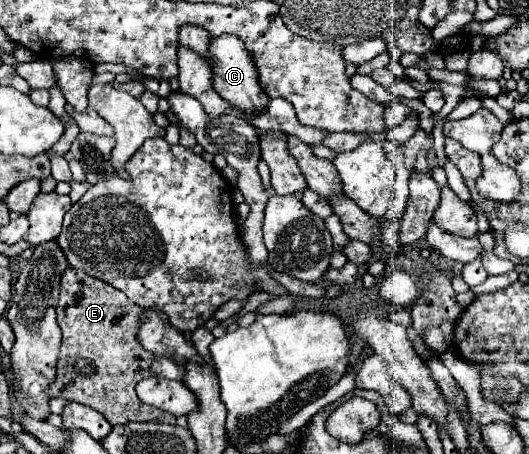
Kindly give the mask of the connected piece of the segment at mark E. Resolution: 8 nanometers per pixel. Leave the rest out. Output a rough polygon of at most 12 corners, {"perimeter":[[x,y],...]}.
{"perimeter":[[68,267],[50,397],[112,425],[176,423],[142,403],[154,357],[138,305]]}

